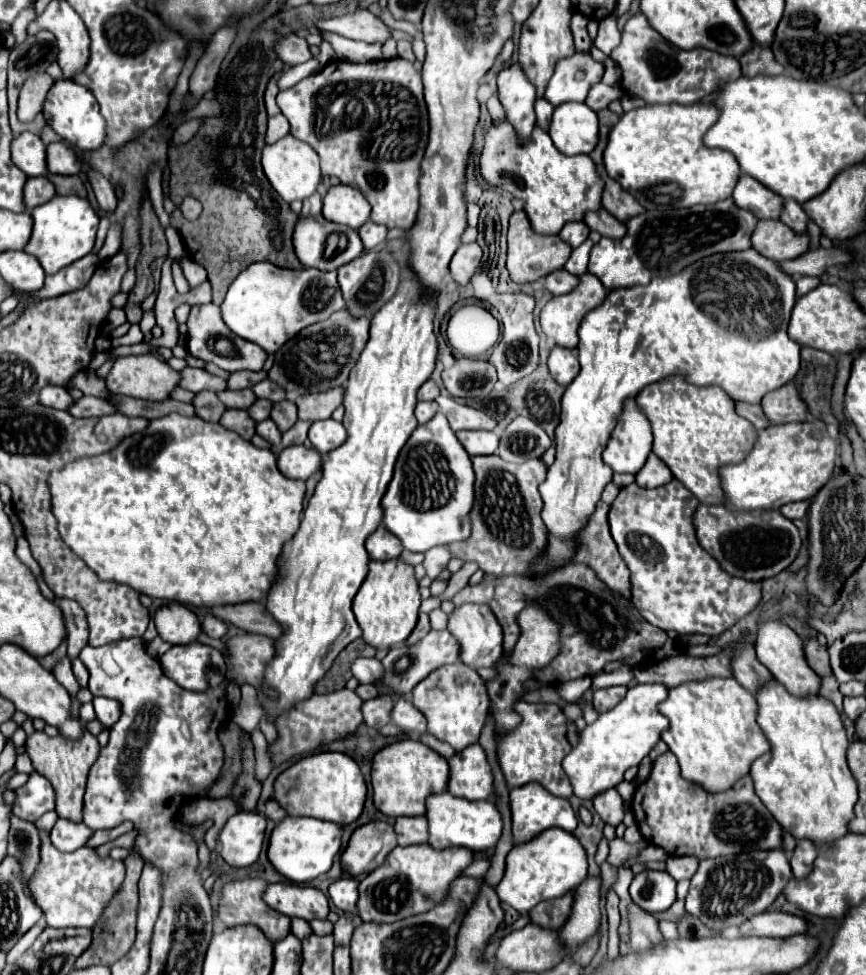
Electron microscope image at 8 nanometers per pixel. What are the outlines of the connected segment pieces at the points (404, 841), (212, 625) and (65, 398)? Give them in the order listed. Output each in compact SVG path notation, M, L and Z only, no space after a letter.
M398 817L394 823L398 845L408 846L428 841L426 817Z
M206 615L206 617L202 619L200 627L202 627L202 631L204 631L208 637L218 637L218 639L224 637L226 631L228 631L228 625L226 625L224 621L220 621L218 617L214 617L214 615Z
M44 387L44 391L40 391L40 403L66 411L74 403L74 399L64 387Z

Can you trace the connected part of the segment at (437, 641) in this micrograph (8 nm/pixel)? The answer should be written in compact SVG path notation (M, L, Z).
M432 629L416 645L410 645L410 647L408 645L400 645L400 647L392 647L390 649L390 653L382 659L382 665L384 665L384 683L382 683L382 689L384 689L384 693L406 695L422 679L426 679L432 671L436 671L438 667L444 667L444 665L452 665L458 659L460 659L460 643L454 639L454 635L448 629L444 629L444 631Z

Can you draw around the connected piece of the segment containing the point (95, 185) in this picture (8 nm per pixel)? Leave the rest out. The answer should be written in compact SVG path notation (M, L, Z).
M88 171L88 179L92 183L92 189L96 193L96 199L98 199L98 205L104 209L104 211L114 211L116 209L116 193L110 185L108 179L104 179L102 175L98 175L96 171Z

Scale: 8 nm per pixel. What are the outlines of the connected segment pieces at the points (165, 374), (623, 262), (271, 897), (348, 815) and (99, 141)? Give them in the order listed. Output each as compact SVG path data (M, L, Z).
M130 355L116 359L106 387L116 395L164 401L180 385L180 375L156 355Z
M732 199L674 211L646 211L628 221L628 233L622 241L602 237L600 243L592 247L588 271L596 275L606 289L648 285L652 277L682 273L708 255L748 249L750 231L756 227L756 221L750 211L736 207Z
M294 883L268 885L264 901L278 913L284 913L288 917L302 917L306 921L326 919L330 913L328 897L320 889L310 885L294 885Z
M320 751L302 757L276 777L274 799L288 815L314 817L322 821L332 821L336 825L348 825L356 821L362 813L366 783L352 757L344 753Z
M58 79L52 85L52 89L46 95L42 115L44 115L46 123L52 127L52 131L58 133L64 141L72 143L78 151L90 151L90 149L98 149L104 145L106 123L96 107L96 99L90 95L90 91L86 87L82 87L74 81Z

